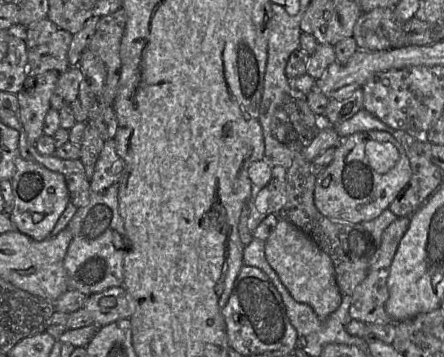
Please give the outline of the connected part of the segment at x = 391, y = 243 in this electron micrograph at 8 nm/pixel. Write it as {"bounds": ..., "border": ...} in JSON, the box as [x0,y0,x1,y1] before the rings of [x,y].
{"bounds":[349,217,410,324],"border":[[[398,217],[383,232],[381,243],[372,259],[368,272],[364,280],[357,285],[352,296],[349,313],[352,319],[363,321],[364,323],[386,324],[396,323],[386,312],[385,303],[389,297],[387,280],[390,268],[400,241],[410,224],[410,217]]]}

